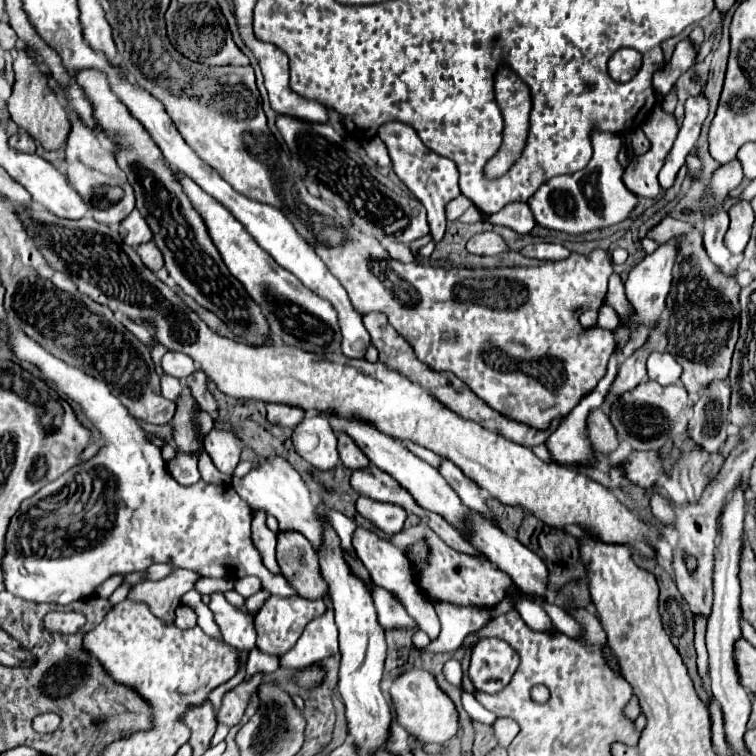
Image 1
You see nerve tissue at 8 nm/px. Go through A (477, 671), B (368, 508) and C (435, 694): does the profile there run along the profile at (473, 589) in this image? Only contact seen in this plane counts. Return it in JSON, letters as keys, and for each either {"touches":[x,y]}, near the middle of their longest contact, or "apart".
{"A":"apart","B":{"touches":[397,533]},"C":"apart"}

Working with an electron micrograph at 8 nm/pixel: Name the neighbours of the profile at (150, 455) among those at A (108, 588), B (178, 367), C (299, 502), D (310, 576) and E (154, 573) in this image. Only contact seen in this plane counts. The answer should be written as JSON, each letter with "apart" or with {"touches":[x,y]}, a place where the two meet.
{"A":{"touches":[106,579]},"B":"apart","C":{"touches":[242,498]},"D":{"touches":[288,582]},"E":{"touches":[161,562]}}

